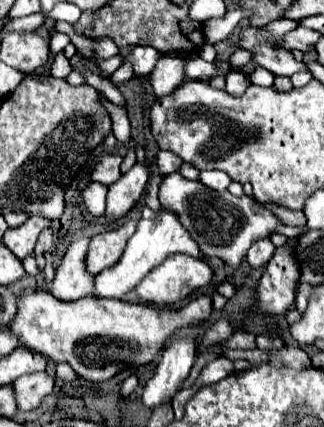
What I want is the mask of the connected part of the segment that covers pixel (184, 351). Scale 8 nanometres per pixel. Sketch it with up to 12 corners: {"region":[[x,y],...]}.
{"region":[[175,339],[161,353],[141,401],[171,403],[195,363],[195,343]]}

